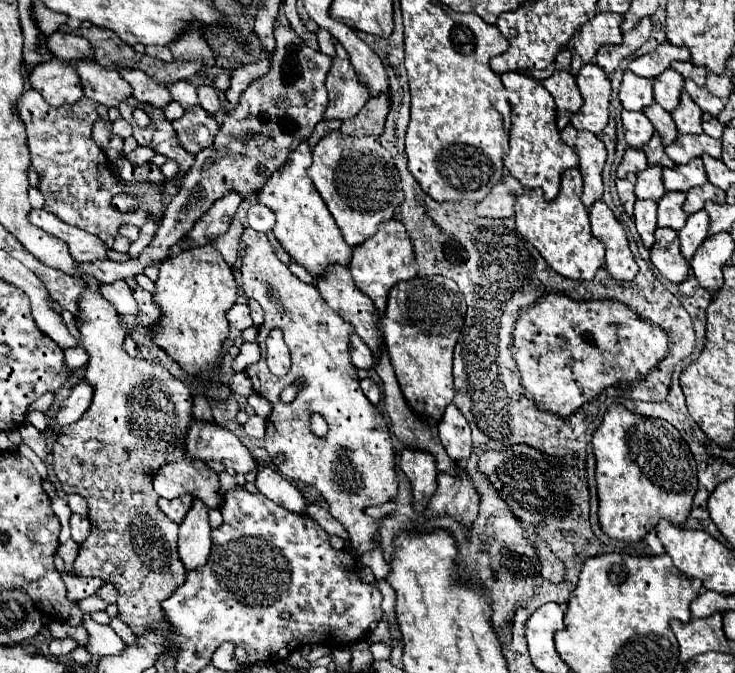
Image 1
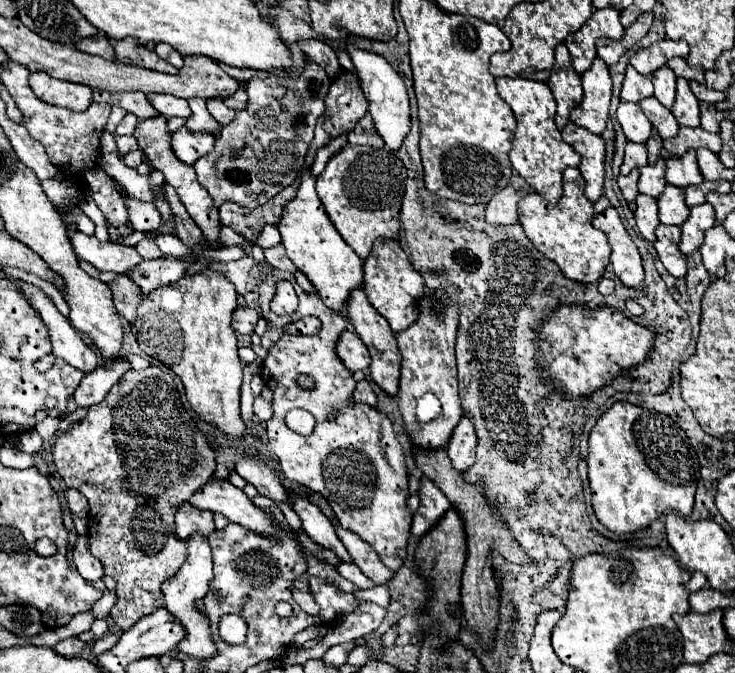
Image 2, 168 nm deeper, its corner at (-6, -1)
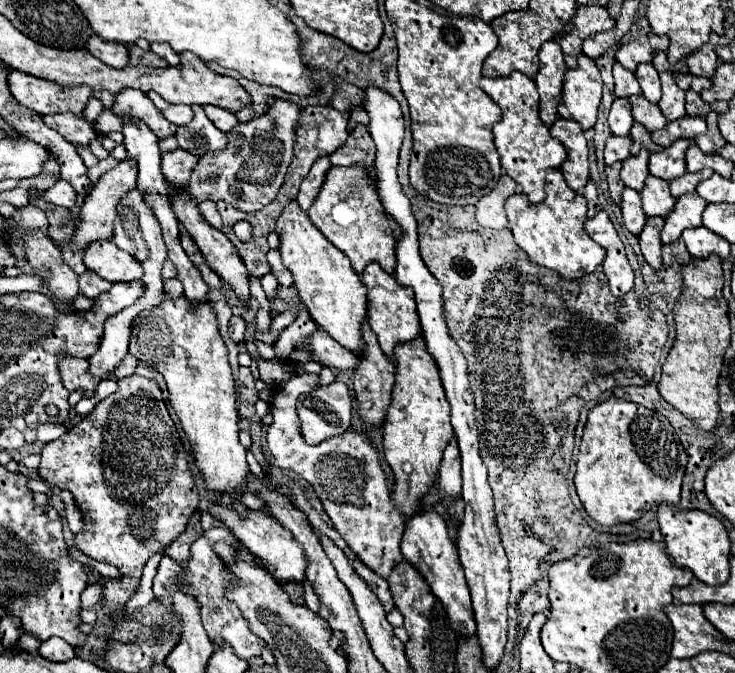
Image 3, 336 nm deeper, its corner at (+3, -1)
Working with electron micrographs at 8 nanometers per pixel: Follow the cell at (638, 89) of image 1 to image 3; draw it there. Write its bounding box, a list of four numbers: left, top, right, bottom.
[614,64,640,98]

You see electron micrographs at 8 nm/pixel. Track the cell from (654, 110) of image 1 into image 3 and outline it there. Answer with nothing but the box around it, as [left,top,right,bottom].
[630,94,668,132]

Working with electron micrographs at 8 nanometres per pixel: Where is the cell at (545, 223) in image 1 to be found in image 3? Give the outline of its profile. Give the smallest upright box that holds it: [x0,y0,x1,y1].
[506,170,606,280]

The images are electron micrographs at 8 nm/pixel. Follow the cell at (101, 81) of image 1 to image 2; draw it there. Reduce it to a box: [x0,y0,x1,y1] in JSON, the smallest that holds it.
[93,90,157,120]

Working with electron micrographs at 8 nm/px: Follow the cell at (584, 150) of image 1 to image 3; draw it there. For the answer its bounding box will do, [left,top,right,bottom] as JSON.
[550,118,590,192]

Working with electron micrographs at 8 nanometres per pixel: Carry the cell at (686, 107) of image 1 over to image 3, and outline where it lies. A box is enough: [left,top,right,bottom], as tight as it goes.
[658,72,686,122]

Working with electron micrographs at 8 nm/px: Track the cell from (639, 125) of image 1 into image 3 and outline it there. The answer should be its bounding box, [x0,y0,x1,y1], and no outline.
[608,98,634,136]

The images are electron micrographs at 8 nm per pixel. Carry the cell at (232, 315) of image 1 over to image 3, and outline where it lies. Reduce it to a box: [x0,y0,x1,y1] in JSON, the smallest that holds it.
[228,316,246,342]

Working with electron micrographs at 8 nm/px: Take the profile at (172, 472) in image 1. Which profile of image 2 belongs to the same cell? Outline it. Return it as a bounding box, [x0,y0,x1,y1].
[191,480,277,540]

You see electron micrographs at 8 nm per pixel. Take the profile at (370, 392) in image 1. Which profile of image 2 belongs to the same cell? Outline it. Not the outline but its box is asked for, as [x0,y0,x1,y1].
[351,380,377,406]

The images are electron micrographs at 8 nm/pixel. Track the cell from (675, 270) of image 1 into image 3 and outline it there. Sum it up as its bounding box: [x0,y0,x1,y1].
[638,216,664,270]

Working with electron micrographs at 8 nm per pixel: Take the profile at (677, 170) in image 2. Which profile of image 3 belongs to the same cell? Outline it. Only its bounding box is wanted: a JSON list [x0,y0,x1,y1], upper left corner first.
[650,140,690,182]

